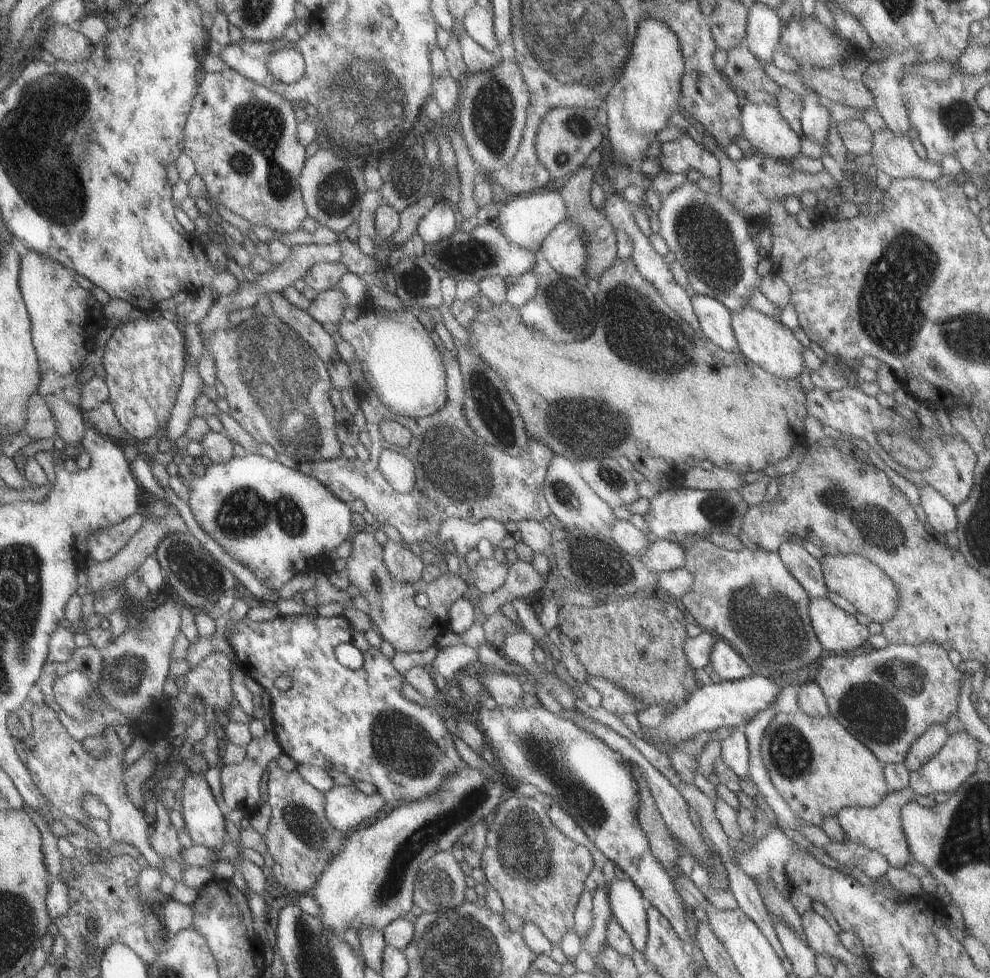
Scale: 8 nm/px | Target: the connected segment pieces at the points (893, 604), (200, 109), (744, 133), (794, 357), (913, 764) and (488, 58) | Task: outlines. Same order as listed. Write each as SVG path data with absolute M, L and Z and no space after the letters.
M825 554L817 562L826 590L849 602L856 612L879 625L893 616L899 600L897 590L875 564L855 554Z
M235 70L203 74L184 122L182 152L194 164L213 210L221 206L250 224L281 233L302 228L306 209L297 180L306 158L296 136L294 108Z
M745 102L739 107L737 122L739 135L749 142L754 152L783 162L800 154L798 135L770 104Z
M747 304L735 314L730 314L729 326L736 348L748 362L757 364L758 368L768 374L775 374L784 380L799 377L805 366L801 355L803 347L781 322L776 322L771 316L757 312Z
M933 722L929 724L907 748L905 759L902 761L907 771L921 768L947 740L945 723Z
M463 30L458 35L458 38L460 56L466 71L481 72L481 70L489 70L489 68L493 68L493 66L499 64L501 57L497 50L484 50L479 44L473 42Z

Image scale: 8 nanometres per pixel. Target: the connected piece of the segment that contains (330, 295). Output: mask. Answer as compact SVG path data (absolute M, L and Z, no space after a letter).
M338 289L317 292L315 298L305 308L305 314L320 325L329 325L335 320L347 317L345 296Z

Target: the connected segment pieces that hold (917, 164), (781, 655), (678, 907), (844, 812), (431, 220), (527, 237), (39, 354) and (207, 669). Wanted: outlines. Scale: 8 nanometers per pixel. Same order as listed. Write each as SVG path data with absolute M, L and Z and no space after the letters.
M886 129L873 133L871 143L872 171L883 172L890 179L935 181L941 176L939 162L919 158L907 137L897 136Z
M697 538L683 550L683 568L693 578L691 588L678 599L688 620L703 632L712 633L725 641L739 656L743 656L747 666L751 664L749 668L755 676L783 676L783 672L804 669L824 654L809 624L807 604L810 598L787 573L775 551L745 547L743 550L728 552L708 540Z
M479 699L473 701L477 703L477 716L479 716L477 726L482 735L489 740L491 746L496 749L499 764L512 784L518 779L521 783L531 784L537 788L540 796L546 795L553 798L557 802L557 806L575 820L577 826L583 830L585 837L595 844L595 848L614 865L618 872L635 884L647 905L659 910L659 914L669 922L671 929L679 936L682 943L687 948L693 946L695 940L690 930L691 924L687 920L685 908L672 886L670 875L653 858L647 838L637 824L635 818L637 788L632 776L631 765L619 754L605 746L599 738L591 736L585 730L575 728L568 718L552 714L542 706L537 706L537 708L521 707L515 710L496 705L493 710L486 710L479 705Z
M909 788L902 790L888 791L879 804L871 807L847 806L839 808L837 814L833 818L838 822L845 840L865 846L868 850L881 854L888 864L888 867L903 869L905 864L909 862L909 850L907 850L907 842L903 838L901 832L901 824L899 824L899 808L907 802L915 802L923 807L930 807L933 800L927 796L916 794Z
M442 198L423 214L423 218L419 220L415 228L416 235L421 238L423 245L435 244L456 230L458 221L455 203Z
M533 190L527 194L517 194L513 200L507 204L499 204L497 216L493 219L493 224L499 228L499 236L507 240L513 246L525 248L534 252L540 248L545 236L565 219L565 204L557 192L549 190Z
M35 251L19 257L18 287L30 322L30 339L39 368L39 378L49 370L60 375L81 368L85 354L94 349L97 332L103 328L96 293L79 287L62 264Z
M211 652L207 654L199 664L191 667L187 674L182 675L183 680L177 682L179 692L196 696L203 700L207 706L211 706L214 712L225 710L232 700L232 692L230 686L230 670L232 662L227 656L221 652Z

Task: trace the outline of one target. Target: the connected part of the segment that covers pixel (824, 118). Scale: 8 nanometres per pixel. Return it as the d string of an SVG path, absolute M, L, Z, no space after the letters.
M813 92L801 98L800 130L805 138L815 142L825 142L831 124L828 110L819 101L819 96Z

